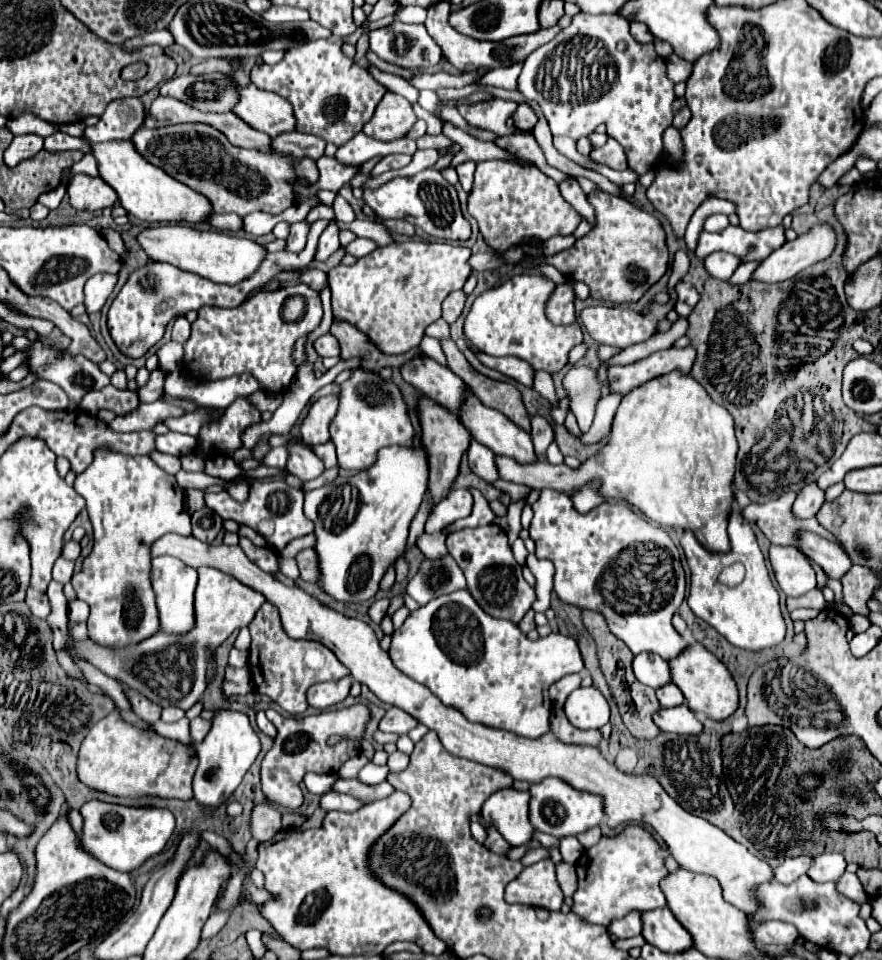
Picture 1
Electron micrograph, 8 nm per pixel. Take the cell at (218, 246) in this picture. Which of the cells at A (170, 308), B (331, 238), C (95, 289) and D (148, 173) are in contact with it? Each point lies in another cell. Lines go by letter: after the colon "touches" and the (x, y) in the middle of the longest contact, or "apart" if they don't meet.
A: touches (207, 278)
B: apart
C: apart
D: touches (168, 223)

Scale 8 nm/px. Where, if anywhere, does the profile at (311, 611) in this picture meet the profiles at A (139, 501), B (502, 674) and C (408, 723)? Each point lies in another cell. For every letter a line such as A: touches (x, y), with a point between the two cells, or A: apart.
A: touches (163, 536)
B: touches (459, 710)
C: touches (405, 711)

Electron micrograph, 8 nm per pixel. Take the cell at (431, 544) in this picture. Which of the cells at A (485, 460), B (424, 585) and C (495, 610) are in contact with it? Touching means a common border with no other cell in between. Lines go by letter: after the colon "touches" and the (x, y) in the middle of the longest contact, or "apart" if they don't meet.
A: apart
B: touches (436, 558)
C: touches (445, 544)

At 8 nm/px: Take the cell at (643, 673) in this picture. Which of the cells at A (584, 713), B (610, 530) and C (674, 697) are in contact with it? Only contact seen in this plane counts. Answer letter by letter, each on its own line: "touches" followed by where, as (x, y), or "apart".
A: apart
B: touches (652, 652)
C: touches (663, 686)

